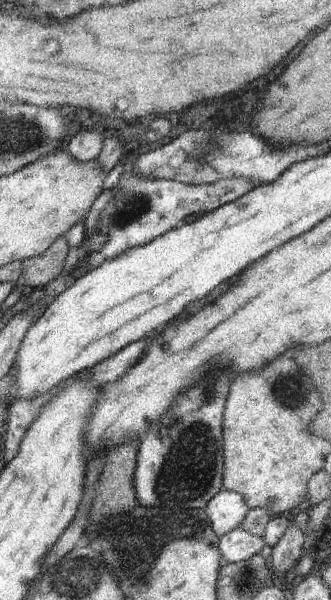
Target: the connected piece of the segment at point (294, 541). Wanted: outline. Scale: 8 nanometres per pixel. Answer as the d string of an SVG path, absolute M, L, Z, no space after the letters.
M293 520L288 522L287 530L283 536L271 547L271 571L287 572L289 568L296 565L303 552L304 529L301 526L294 526Z

